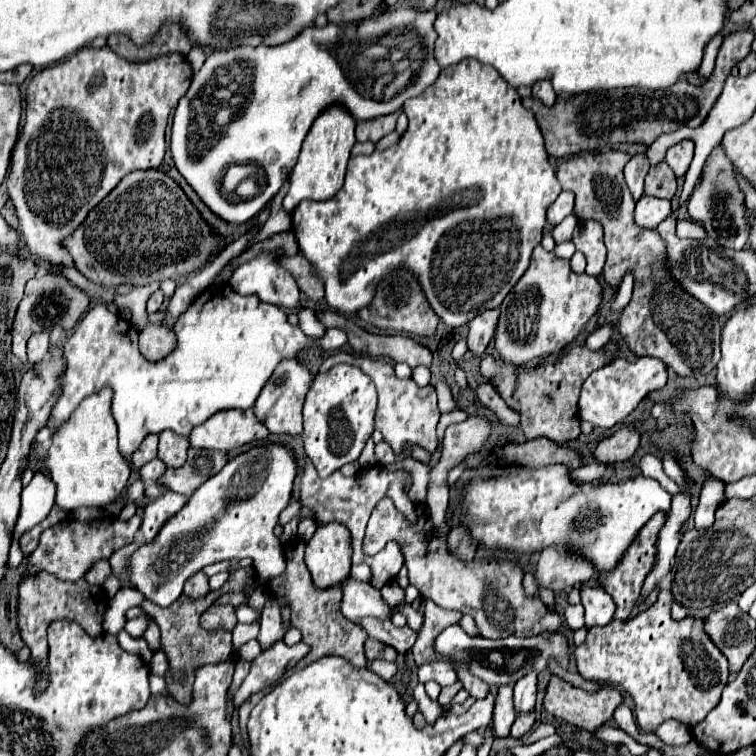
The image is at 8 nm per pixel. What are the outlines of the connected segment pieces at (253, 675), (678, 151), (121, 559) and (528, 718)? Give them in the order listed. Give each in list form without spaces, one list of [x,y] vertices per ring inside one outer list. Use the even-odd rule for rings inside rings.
[[[276,643],[268,651],[260,653],[252,661],[252,669],[250,669],[248,677],[234,691],[232,705],[238,709],[252,693],[262,691],[262,689],[274,685],[276,681],[280,681],[282,675],[286,673],[286,669],[294,667],[308,653],[310,653],[310,645],[306,645],[306,643],[296,643],[292,647],[288,647],[286,643]]]
[[[686,139],[686,141],[680,141],[678,145],[670,147],[664,161],[670,165],[670,169],[674,171],[676,177],[684,177],[686,171],[688,171],[688,167],[690,167],[692,155],[694,155],[694,143],[690,143]]]
[[[130,543],[118,551],[114,551],[114,555],[108,559],[110,561],[110,567],[116,575],[122,575],[122,571],[126,571],[126,563],[128,563],[128,557],[138,549],[136,543]]]
[[[534,713],[532,715],[518,715],[514,725],[512,725],[512,731],[510,731],[510,737],[514,739],[522,739],[534,725]]]

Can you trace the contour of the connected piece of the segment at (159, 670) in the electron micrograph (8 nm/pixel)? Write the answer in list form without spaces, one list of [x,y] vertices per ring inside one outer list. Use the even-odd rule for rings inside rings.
[[[158,651],[158,653],[154,653],[152,655],[152,659],[150,659],[150,673],[154,673],[154,675],[166,675],[166,671],[168,671],[168,661],[166,661],[166,655],[162,653],[162,651]]]

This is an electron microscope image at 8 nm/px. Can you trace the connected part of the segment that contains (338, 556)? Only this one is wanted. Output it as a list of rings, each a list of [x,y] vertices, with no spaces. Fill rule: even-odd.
[[[342,523],[318,525],[314,537],[306,545],[306,565],[312,573],[314,585],[340,585],[350,573],[350,531]]]

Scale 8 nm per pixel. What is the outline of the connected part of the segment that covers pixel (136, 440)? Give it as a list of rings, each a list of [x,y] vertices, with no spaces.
[[[228,283],[208,287],[184,315],[180,315],[178,323],[174,325],[178,345],[176,349],[162,361],[150,363],[138,351],[136,329],[126,325],[128,321],[122,319],[118,313],[112,313],[104,303],[96,303],[90,311],[80,319],[74,335],[64,345],[64,357],[68,357],[68,369],[62,383],[62,395],[52,409],[52,423],[62,425],[74,407],[88,395],[98,393],[102,387],[110,385],[114,389],[112,399],[112,415],[116,415],[118,425],[118,439],[120,439],[120,453],[130,459],[130,455],[138,449],[146,435],[158,433],[158,427],[172,429],[178,435],[188,437],[190,431],[204,423],[210,415],[222,409],[250,409],[260,395],[262,387],[270,379],[274,367],[288,357],[296,357],[306,345],[318,345],[326,351],[338,351],[346,345],[346,333],[340,329],[328,329],[326,335],[318,341],[308,339],[300,327],[288,323],[288,315],[284,309],[276,305],[268,305],[258,301],[252,295],[238,295]]]

